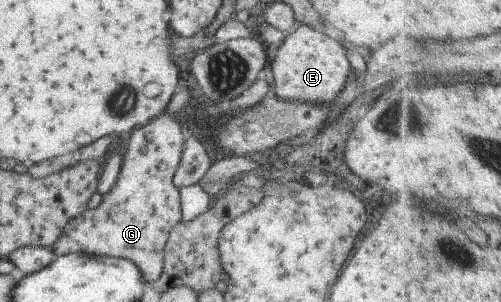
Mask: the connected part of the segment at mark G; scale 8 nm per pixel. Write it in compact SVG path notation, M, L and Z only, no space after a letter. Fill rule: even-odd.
M180 68L176 91L171 95L171 100L164 108L165 111L146 125L135 128L126 136L117 181L105 195L102 195L101 203L95 209L86 209L81 215L66 223L61 236L51 248L56 257L78 252L91 253L91 255L103 254L106 257L123 257L127 261L133 261L139 267L139 273L145 283L156 285L162 274L163 249L166 247L167 237L171 229L181 222L177 188L172 184L172 177L177 170L180 155L184 149L182 123L183 120L190 120L192 103L197 94L192 82L192 76L189 75L187 68Z

